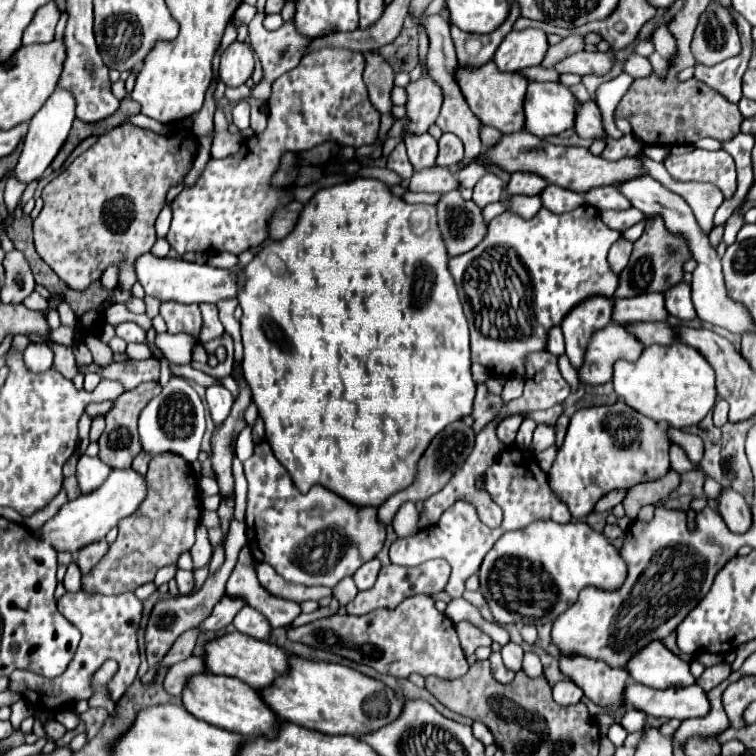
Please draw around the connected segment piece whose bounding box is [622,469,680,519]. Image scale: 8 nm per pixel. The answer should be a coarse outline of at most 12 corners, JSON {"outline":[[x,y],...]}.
{"outline":[[676,471],[632,487],[624,499],[630,519],[640,507],[654,505],[680,483]]}

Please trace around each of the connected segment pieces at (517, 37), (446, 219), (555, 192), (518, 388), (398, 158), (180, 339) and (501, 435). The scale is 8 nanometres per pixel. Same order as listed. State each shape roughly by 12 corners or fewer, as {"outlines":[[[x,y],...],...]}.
{"outlines":[[[542,29],[510,31],[492,57],[500,71],[540,65]],[[460,191],[436,211],[448,257],[472,251],[488,233],[482,209]],[[548,185],[540,195],[544,209],[558,215],[584,205],[570,189]],[[510,377],[504,385],[504,403],[520,397],[524,379]],[[404,143],[390,153],[386,167],[402,179],[410,179],[414,168]],[[188,333],[156,335],[156,347],[170,363],[192,361],[196,339]],[[510,415],[498,425],[498,439],[513,444],[520,415]]]}

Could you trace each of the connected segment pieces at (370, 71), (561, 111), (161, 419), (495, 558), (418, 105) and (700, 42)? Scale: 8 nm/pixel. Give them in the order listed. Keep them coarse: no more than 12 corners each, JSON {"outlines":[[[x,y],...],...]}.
{"outlines":[[[364,53],[364,83],[374,109],[390,113],[394,71]],[[528,83],[524,129],[540,139],[574,127],[562,83]],[[170,377],[140,415],[148,453],[194,463],[206,429],[204,405]],[[588,523],[504,533],[480,565],[496,623],[542,625],[626,563]],[[430,75],[406,87],[406,135],[436,121],[442,91]],[[716,3],[702,13],[694,59],[716,65],[742,51],[734,19]]]}

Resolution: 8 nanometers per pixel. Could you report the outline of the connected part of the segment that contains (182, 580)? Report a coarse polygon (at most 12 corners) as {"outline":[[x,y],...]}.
{"outline":[[192,571],[176,573],[180,595],[190,595],[194,589]]}

